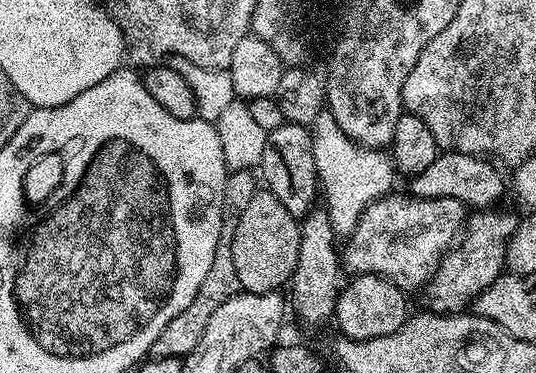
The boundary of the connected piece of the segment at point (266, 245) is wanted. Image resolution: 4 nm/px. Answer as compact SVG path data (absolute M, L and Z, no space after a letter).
M260 188L241 214L232 240L232 262L235 263L241 289L248 293L270 293L283 289L295 272L301 232L299 219L289 214L274 194Z

